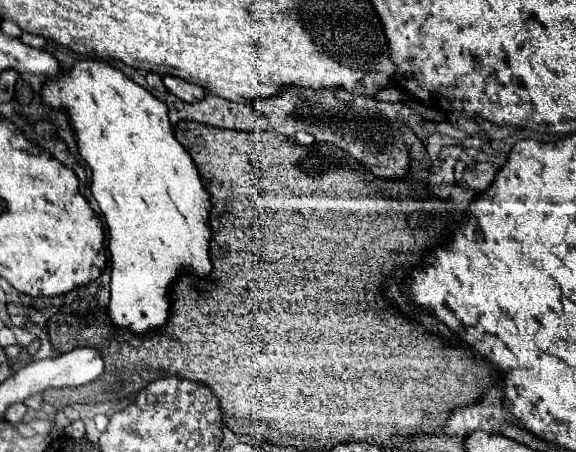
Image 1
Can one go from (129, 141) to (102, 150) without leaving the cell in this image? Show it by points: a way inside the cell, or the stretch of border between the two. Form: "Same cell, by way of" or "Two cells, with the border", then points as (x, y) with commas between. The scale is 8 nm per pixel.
Same cell, by way of (115, 143)

